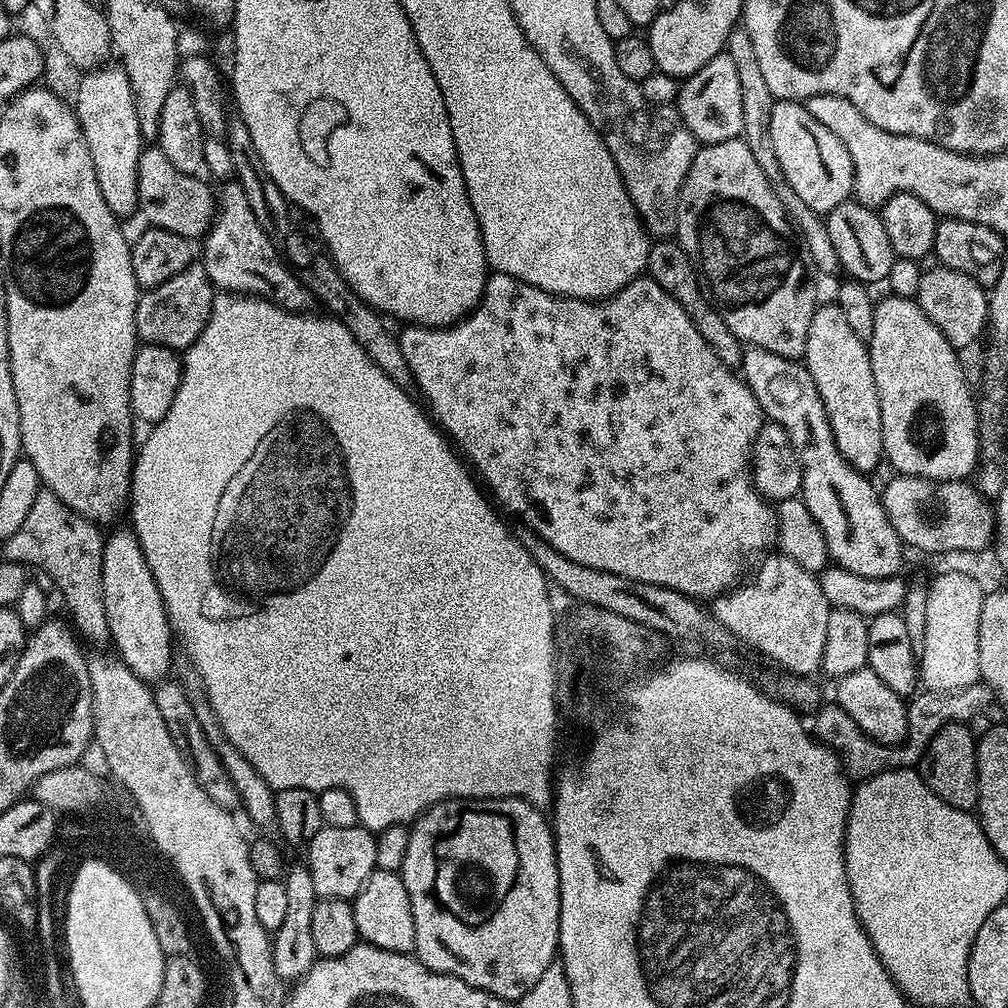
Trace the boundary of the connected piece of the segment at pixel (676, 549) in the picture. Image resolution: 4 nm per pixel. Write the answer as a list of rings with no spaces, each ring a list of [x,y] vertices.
[[[492,272],[484,287],[480,303],[464,319],[449,324],[447,328],[423,328],[421,324],[414,324],[401,327],[401,329],[401,332],[398,332],[401,352],[405,355],[406,366],[409,368],[411,379],[414,381],[415,386],[417,384],[420,387],[420,392],[424,395],[425,401],[423,400],[423,403],[426,405],[431,419],[439,425],[445,437],[467,457],[470,464],[470,459],[472,459],[473,465],[471,464],[471,467],[475,469],[478,476],[478,471],[480,471],[481,477],[479,476],[479,479],[482,481],[483,487],[490,493],[491,499],[505,513],[507,513],[506,511],[513,512],[521,520],[522,523],[520,524],[525,529],[536,533],[539,538],[549,543],[559,554],[570,558],[571,561],[581,563],[582,566],[594,567],[597,570],[609,571],[610,574],[622,574],[622,578],[630,578],[634,582],[650,582],[654,586],[666,586],[670,590],[678,590],[682,594],[691,596],[701,602],[708,602],[717,596],[724,595],[741,579],[739,576],[740,571],[744,568],[744,556],[750,555],[751,552],[761,551],[760,553],[763,553],[768,550],[763,550],[763,548],[770,546],[772,548],[777,543],[777,509],[760,495],[752,482],[752,465],[750,463],[752,444],[766,423],[766,417],[760,408],[758,398],[754,398],[754,394],[748,389],[743,379],[733,369],[727,368],[718,358],[718,354],[714,354],[714,350],[710,350],[710,346],[706,346],[706,338],[702,338],[702,334],[698,334],[698,330],[694,330],[694,322],[690,322],[686,310],[682,310],[682,306],[678,306],[678,302],[674,302],[674,298],[670,298],[670,294],[666,294],[666,290],[662,290],[662,286],[658,286],[658,282],[654,282],[651,276],[641,274],[628,283],[622,291],[615,292],[613,296],[607,298],[569,300],[567,296],[553,296],[552,293],[542,290],[538,286],[530,286],[510,274]]]

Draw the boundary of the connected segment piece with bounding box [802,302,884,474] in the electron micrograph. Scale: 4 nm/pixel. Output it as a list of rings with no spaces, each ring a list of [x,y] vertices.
[[[835,302],[821,303],[816,309],[814,318],[810,318],[810,334],[806,334],[806,350],[802,363],[807,368],[810,378],[814,378],[814,386],[818,386],[818,394],[822,398],[822,406],[826,406],[826,418],[830,418],[830,430],[834,434],[834,442],[846,458],[851,468],[859,472],[872,474],[884,456],[882,442],[882,410],[878,402],[878,386],[874,382],[874,370],[870,366],[868,345],[854,330],[850,330],[842,310]]]

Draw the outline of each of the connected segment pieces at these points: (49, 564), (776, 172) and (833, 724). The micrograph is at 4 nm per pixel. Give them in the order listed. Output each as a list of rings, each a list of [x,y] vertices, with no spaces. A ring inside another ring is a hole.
[[[41,490],[38,498],[34,498],[34,506],[30,510],[26,522],[22,522],[22,530],[14,534],[14,538],[3,541],[3,559],[17,565],[41,564],[52,575],[54,583],[60,587],[64,595],[64,604],[72,611],[71,625],[85,641],[92,644],[108,644],[111,641],[110,626],[106,622],[106,602],[102,598],[102,554],[105,537],[100,536],[101,529],[79,516],[62,498],[54,493]]]
[[[743,26],[733,28],[728,35],[726,55],[734,58],[734,66],[738,66],[738,82],[741,83],[742,89],[742,126],[744,127],[742,138],[750,146],[750,154],[754,154],[758,166],[762,166],[762,174],[766,174],[778,202],[782,202],[786,214],[795,223],[804,240],[806,250],[810,250],[813,269],[817,273],[825,272],[828,276],[834,275],[835,272],[839,273],[841,267],[838,262],[838,254],[834,254],[834,246],[830,246],[830,230],[827,219],[821,213],[810,210],[810,206],[806,206],[806,202],[802,202],[802,198],[798,198],[794,186],[790,186],[790,182],[786,182],[786,178],[782,174],[782,166],[774,154],[774,138],[770,138],[770,114],[774,110],[777,99],[770,94],[770,85],[766,83],[762,69],[758,66],[754,45],[750,43],[750,34],[746,34]]]
[[[983,682],[953,692],[917,691],[907,701],[908,734],[899,744],[882,744],[873,740],[860,729],[858,722],[854,722],[854,718],[850,718],[850,714],[846,714],[846,710],[842,710],[842,706],[835,702],[821,703],[820,707],[815,709],[813,716],[816,717],[813,718],[812,724],[810,720],[810,732],[821,744],[825,744],[840,757],[840,763],[849,777],[862,781],[869,776],[877,776],[880,772],[888,772],[892,768],[911,768],[919,765],[920,757],[924,755],[938,730],[942,730],[949,722],[972,722],[972,719],[988,703],[993,703],[993,700],[992,692]]]

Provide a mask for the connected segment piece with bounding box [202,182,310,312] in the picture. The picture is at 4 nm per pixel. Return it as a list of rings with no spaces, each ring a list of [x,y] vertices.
[[[235,182],[225,183],[221,188],[224,189],[218,192],[216,219],[202,240],[202,263],[213,285],[220,292],[256,296],[288,312],[304,312],[310,303],[308,290],[299,281],[297,273],[282,259],[281,253],[280,256],[276,253],[279,252],[277,245],[265,234],[262,226],[258,226],[258,218],[254,218],[254,210],[250,210],[250,202],[246,202],[246,190]]]

